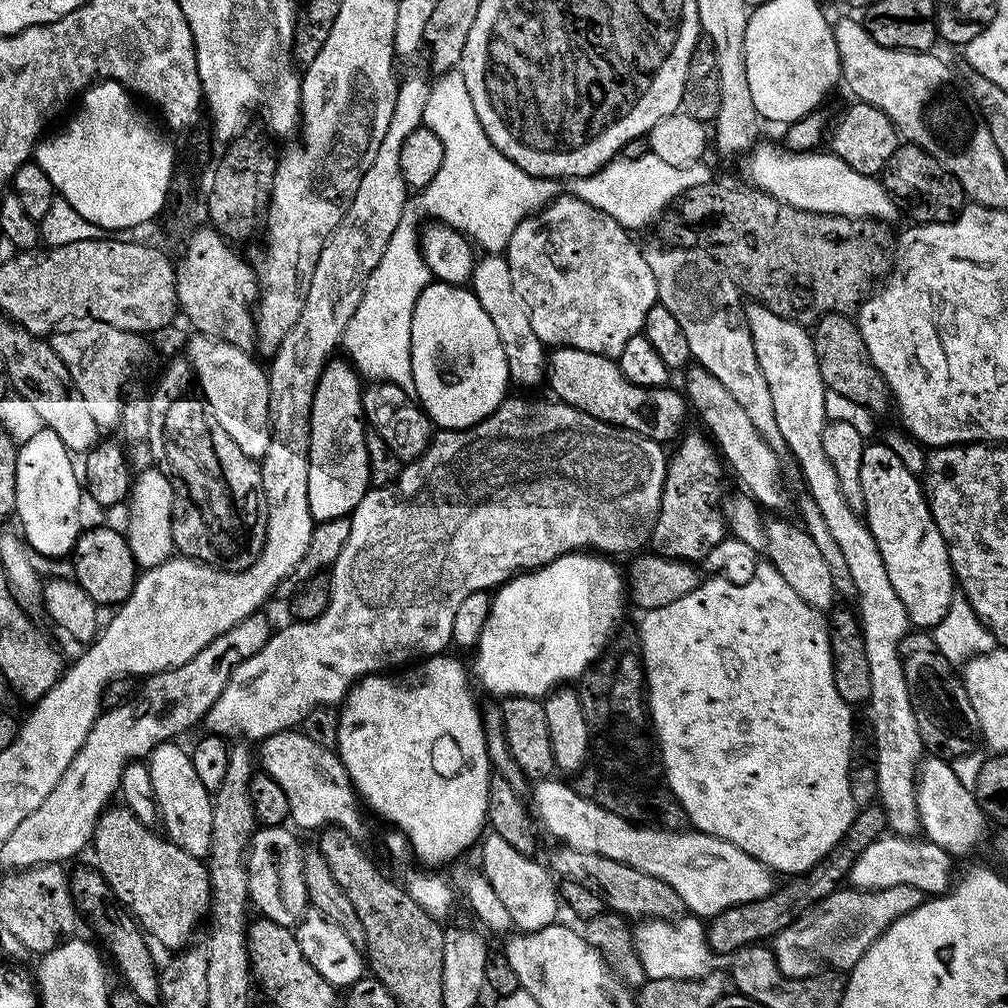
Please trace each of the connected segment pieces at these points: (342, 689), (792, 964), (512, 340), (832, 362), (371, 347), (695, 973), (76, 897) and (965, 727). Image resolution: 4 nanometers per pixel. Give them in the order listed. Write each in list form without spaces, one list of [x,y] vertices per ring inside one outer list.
[[[520,396],[514,397],[513,400],[512,397],[506,398],[491,416],[478,422],[473,428],[437,431],[428,443],[427,450],[418,459],[401,467],[398,478],[393,484],[369,490],[362,498],[362,502],[358,502],[358,506],[352,511],[349,537],[337,560],[330,567],[332,593],[324,613],[317,620],[288,622],[281,632],[273,631],[262,646],[262,650],[258,650],[258,654],[254,654],[249,660],[244,660],[237,666],[226,682],[222,694],[207,714],[206,724],[212,727],[209,729],[228,738],[232,738],[237,732],[240,735],[237,737],[247,738],[249,741],[256,740],[255,742],[263,742],[267,736],[273,736],[275,732],[295,729],[303,721],[304,715],[317,704],[339,705],[347,696],[348,689],[363,676],[384,674],[389,670],[399,669],[417,658],[443,653],[447,649],[444,647],[452,644],[454,614],[458,614],[458,606],[462,606],[462,602],[466,602],[470,594],[495,590],[513,576],[525,570],[546,566],[554,562],[558,556],[564,556],[573,550],[591,550],[596,554],[616,554],[612,552],[632,554],[643,549],[651,541],[654,522],[662,506],[662,486],[666,482],[668,469],[665,445],[659,440],[639,436],[637,432],[632,432],[628,428],[610,427],[604,420],[597,420],[596,417],[571,408],[568,404],[561,404],[555,399],[547,399],[523,400]]]
[[[905,884],[886,886],[873,892],[841,886],[771,938],[770,947],[776,955],[776,965],[784,976],[790,978],[818,976],[825,970],[847,973],[895,920],[910,914],[910,910],[924,903],[925,899],[925,893]]]
[[[484,254],[481,257],[481,260],[479,257],[475,261],[472,270],[470,291],[478,298],[482,310],[486,310],[490,322],[494,322],[494,330],[498,330],[498,342],[502,342],[502,354],[506,354],[511,383],[543,385],[546,380],[546,345],[530,326],[522,298],[518,298],[518,290],[514,290],[508,261],[500,254]]]
[[[842,312],[826,314],[816,321],[810,335],[818,358],[818,370],[827,391],[843,394],[850,398],[850,402],[858,402],[858,406],[873,414],[890,408],[893,399],[888,383],[882,378],[878,366],[874,366],[874,358],[870,358],[870,350],[866,350],[866,342],[862,342],[862,334],[851,315]]]
[[[408,210],[398,222],[398,230],[394,230],[394,235],[390,237],[390,246],[386,246],[386,254],[382,254],[378,266],[374,266],[370,278],[364,284],[364,293],[358,302],[358,310],[354,310],[350,322],[344,328],[343,351],[348,351],[347,359],[361,377],[372,382],[414,389],[410,326],[418,294],[422,294],[428,283],[430,273],[424,261],[424,253],[420,251],[416,216],[412,210]]]
[[[684,914],[678,922],[644,918],[637,924],[640,925],[635,925],[634,943],[648,980],[698,980],[708,975],[713,967],[714,953],[708,946],[706,924],[701,917]]]
[[[95,867],[76,868],[70,872],[70,889],[72,892],[72,902],[76,905],[77,913],[81,917],[84,916],[92,923],[94,931],[100,935],[99,943],[102,945],[103,951],[112,955],[112,960],[116,963],[116,968],[120,971],[123,987],[128,988],[136,995],[141,1005],[154,1006],[160,1004],[159,980],[160,973],[158,971],[158,962],[152,957],[152,952],[148,949],[150,940],[142,931],[139,924],[132,919],[131,915],[123,907],[115,906],[111,908],[108,905],[110,901],[110,893],[108,883],[103,876],[96,871]]]
[[[909,630],[900,643],[900,661],[925,749],[949,762],[973,751],[980,734],[978,714],[970,706],[961,673],[939,652],[934,636],[924,630]]]

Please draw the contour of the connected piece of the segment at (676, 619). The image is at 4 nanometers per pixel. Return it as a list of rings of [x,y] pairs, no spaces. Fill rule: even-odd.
[[[768,562],[761,563],[756,573],[743,584],[723,578],[708,579],[686,594],[686,598],[678,598],[678,602],[670,602],[670,606],[658,606],[658,610],[641,615],[638,651],[646,677],[646,703],[654,735],[660,745],[663,775],[668,775],[671,795],[684,807],[688,823],[695,831],[717,836],[738,846],[738,850],[746,850],[750,858],[758,858],[758,862],[771,868],[773,873],[809,872],[839,843],[858,813],[858,805],[852,797],[852,780],[848,777],[852,768],[853,709],[844,701],[842,694],[838,694],[838,686],[834,686],[825,613],[798,598],[790,582],[786,582],[786,578],[782,578],[782,574],[778,574],[778,570]]]

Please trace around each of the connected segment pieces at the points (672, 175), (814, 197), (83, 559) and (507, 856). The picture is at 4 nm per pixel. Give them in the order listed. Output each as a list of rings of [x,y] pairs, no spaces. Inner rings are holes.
[[[653,155],[629,160],[617,158],[594,174],[574,176],[563,181],[562,188],[567,195],[594,206],[594,210],[610,214],[610,218],[624,228],[635,230],[646,227],[655,216],[663,217],[666,209],[675,205],[686,190],[709,183],[713,176],[706,165],[697,162],[690,166],[669,166],[662,162],[662,158]]]
[[[760,142],[747,153],[748,176],[752,179],[749,181],[760,191],[768,192],[798,210],[810,210],[831,216],[862,216],[881,222],[889,222],[888,220],[898,216],[892,195],[884,189],[883,183],[876,176],[850,170],[850,166],[842,162],[842,158],[833,156],[828,150],[793,152],[777,144]]]
[[[85,527],[72,548],[70,563],[73,572],[71,575],[76,584],[82,586],[82,590],[86,590],[86,594],[90,594],[90,598],[98,606],[124,604],[136,585],[138,575],[136,559],[128,545],[128,537],[120,528]]]
[[[493,831],[483,837],[479,848],[479,871],[490,882],[490,886],[494,886],[494,894],[498,894],[498,899],[506,905],[506,910],[510,910],[513,925],[520,932],[537,932],[557,923],[556,911],[561,911],[562,908],[558,899],[558,884],[545,865],[544,869],[538,861],[532,860],[536,858],[529,853],[514,850],[514,846],[506,842],[506,838]]]

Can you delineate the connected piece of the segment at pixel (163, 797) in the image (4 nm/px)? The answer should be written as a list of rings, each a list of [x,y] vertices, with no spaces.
[[[165,742],[152,749],[146,763],[150,770],[150,782],[154,782],[158,816],[162,824],[164,820],[163,831],[167,839],[181,846],[197,844],[200,850],[207,850],[212,845],[213,793],[202,786],[191,755],[185,749],[183,752],[176,742]]]

